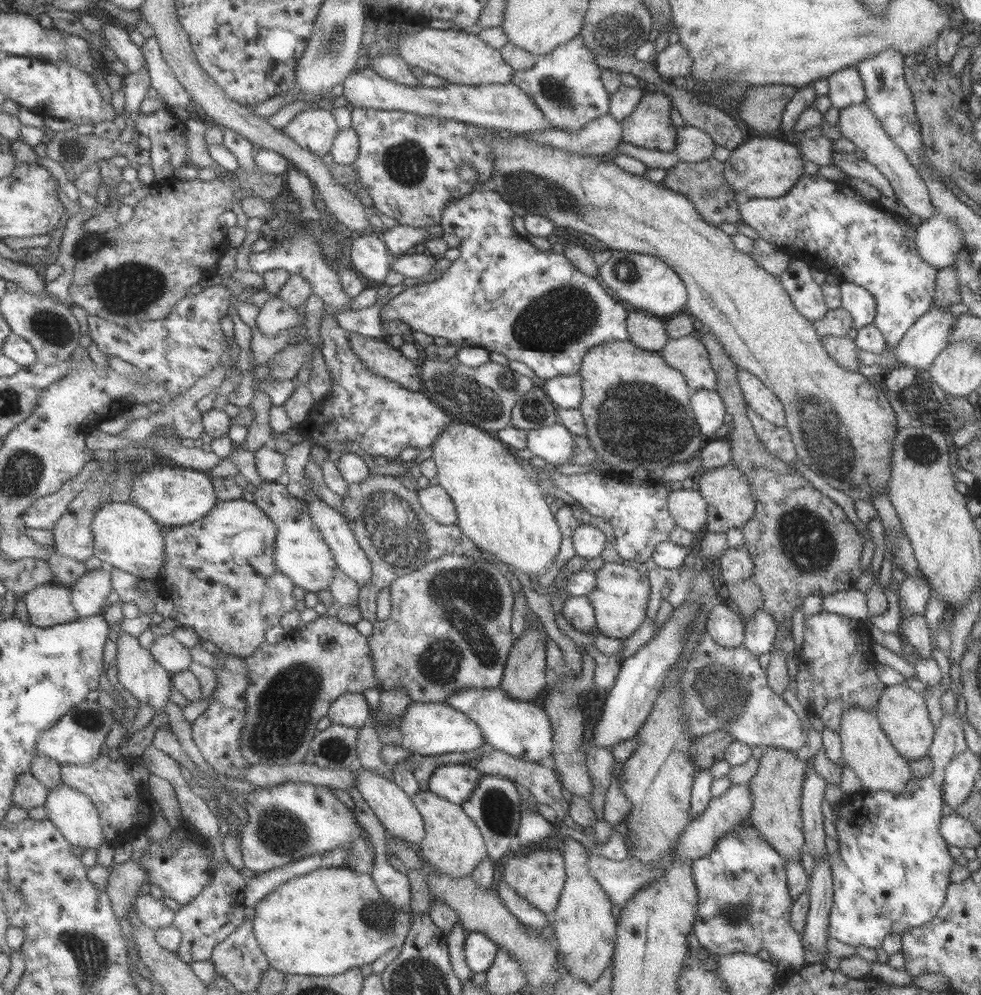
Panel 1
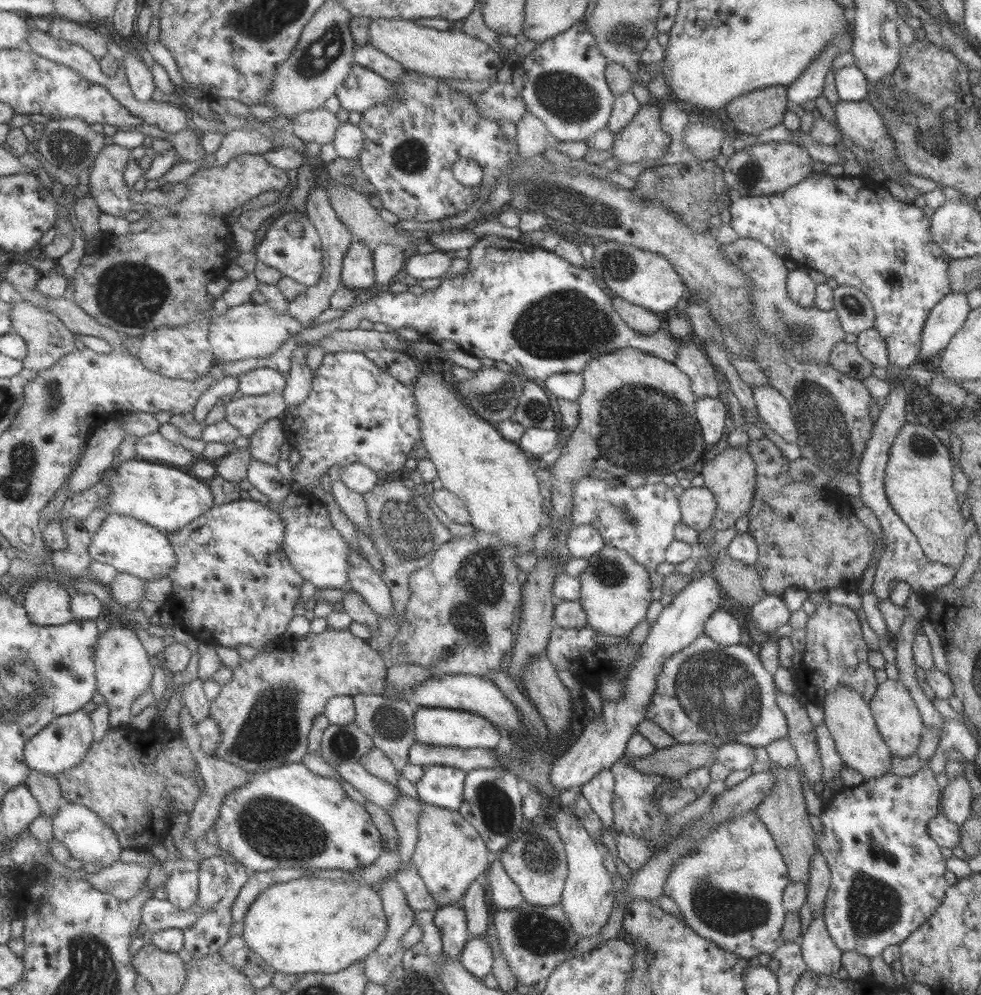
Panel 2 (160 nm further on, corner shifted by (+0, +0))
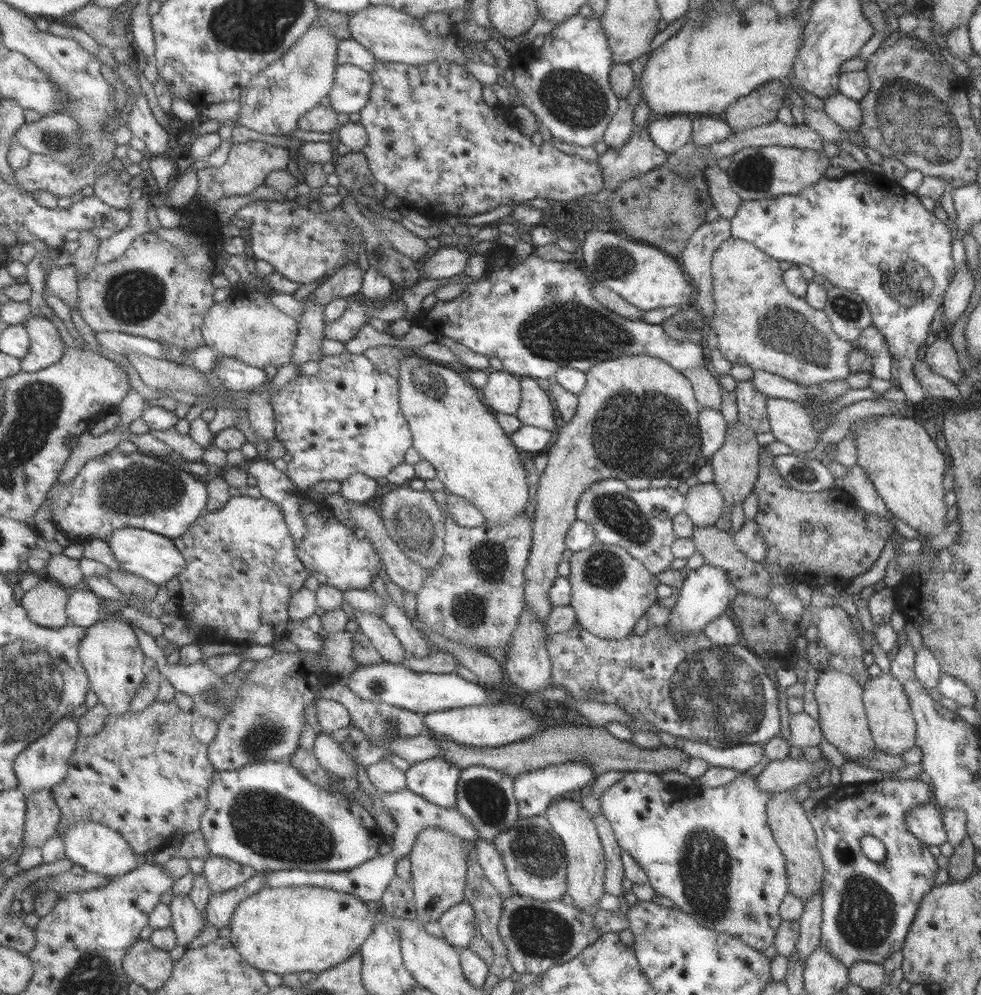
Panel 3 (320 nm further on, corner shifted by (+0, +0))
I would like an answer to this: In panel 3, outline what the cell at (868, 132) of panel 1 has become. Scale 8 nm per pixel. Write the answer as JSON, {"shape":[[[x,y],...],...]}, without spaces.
{"shape":[[[835,94],[823,99],[825,115],[843,130],[857,130],[861,124],[861,109],[855,100],[850,100],[843,94]]]}

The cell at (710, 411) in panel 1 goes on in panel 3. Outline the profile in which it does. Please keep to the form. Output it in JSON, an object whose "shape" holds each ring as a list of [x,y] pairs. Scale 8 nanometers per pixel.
{"shape":[[[702,408],[698,414],[698,429],[700,430],[699,456],[709,460],[710,456],[719,450],[723,444],[726,424],[719,410]]]}

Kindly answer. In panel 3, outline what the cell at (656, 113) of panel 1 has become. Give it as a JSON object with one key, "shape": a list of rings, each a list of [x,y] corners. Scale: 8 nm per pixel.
{"shape":[[[645,123],[645,127],[634,127],[629,140],[619,150],[611,148],[598,155],[595,162],[601,170],[601,175],[603,175],[602,190],[615,191],[625,180],[639,177],[649,170],[657,169],[660,165],[666,164],[667,153],[651,142],[647,125],[648,123]]]}

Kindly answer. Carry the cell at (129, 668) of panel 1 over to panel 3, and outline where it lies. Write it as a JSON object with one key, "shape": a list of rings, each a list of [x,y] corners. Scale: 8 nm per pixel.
{"shape":[[[121,617],[101,618],[97,624],[86,628],[86,635],[83,637],[79,655],[81,655],[83,667],[87,669],[90,677],[92,690],[97,694],[99,702],[109,710],[109,714],[122,715],[131,711],[131,701],[145,682],[148,671],[148,658],[131,623]]]}

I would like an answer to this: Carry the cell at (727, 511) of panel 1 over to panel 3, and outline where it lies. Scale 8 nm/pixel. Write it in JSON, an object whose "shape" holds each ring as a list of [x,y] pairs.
{"shape":[[[739,420],[733,425],[729,425],[726,427],[723,444],[710,456],[707,462],[712,467],[714,474],[712,483],[719,489],[726,502],[725,510],[713,525],[721,532],[729,532],[731,526],[730,508],[735,503],[743,502],[754,488],[754,482],[759,472],[759,449],[761,447],[755,439],[755,434],[756,432],[749,425],[743,424]]]}

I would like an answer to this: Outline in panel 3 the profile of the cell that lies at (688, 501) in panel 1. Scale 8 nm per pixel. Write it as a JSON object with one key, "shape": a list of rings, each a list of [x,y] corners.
{"shape":[[[697,483],[685,494],[685,508],[682,510],[693,526],[714,525],[725,510],[726,502],[713,483]]]}

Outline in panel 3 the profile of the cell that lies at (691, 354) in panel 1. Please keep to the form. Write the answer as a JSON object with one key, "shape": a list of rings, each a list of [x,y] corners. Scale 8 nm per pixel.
{"shape":[[[710,367],[688,368],[682,375],[691,383],[695,400],[702,408],[721,408],[721,393],[723,388],[718,382],[718,377]]]}

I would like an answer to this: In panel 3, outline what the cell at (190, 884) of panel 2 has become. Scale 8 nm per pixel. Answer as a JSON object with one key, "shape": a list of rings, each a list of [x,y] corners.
{"shape":[[[175,895],[170,907],[172,908],[172,927],[177,933],[178,945],[185,950],[198,940],[208,923],[204,914],[193,904],[193,900],[185,895]]]}

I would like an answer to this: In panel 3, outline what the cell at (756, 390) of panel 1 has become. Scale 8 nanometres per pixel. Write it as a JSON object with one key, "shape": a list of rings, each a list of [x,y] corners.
{"shape":[[[768,397],[766,415],[775,441],[797,452],[809,452],[818,442],[811,417],[800,405],[790,400]]]}

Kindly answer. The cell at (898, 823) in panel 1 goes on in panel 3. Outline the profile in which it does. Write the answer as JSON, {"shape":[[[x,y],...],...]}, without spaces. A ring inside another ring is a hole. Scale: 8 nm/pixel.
{"shape":[[[887,775],[886,779],[864,784],[839,784],[832,792],[817,801],[813,809],[806,812],[825,867],[820,887],[823,919],[820,924],[818,946],[824,946],[845,968],[859,961],[881,964],[892,952],[900,950],[923,893],[935,885],[933,878],[938,868],[935,858],[929,853],[927,845],[907,832],[903,822],[904,814],[909,809],[931,802],[933,795],[930,783],[916,779],[896,780]],[[866,834],[878,838],[883,843],[885,858],[882,862],[869,860],[861,852],[860,840]]]}

